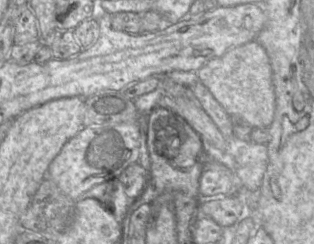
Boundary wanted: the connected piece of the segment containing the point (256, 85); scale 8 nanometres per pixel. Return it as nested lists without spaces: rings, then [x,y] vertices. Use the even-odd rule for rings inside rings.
[[[256,40],[209,60],[196,73],[234,122],[251,128],[269,128],[276,108],[272,67],[265,49]]]

